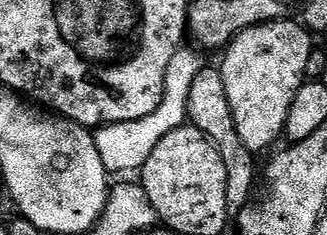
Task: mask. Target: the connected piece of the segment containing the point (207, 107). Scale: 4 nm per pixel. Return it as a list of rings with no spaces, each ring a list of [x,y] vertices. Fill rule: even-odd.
[[[202,68],[199,76],[195,76],[195,84],[191,84],[191,96],[189,97],[188,121],[199,132],[208,136],[209,141],[217,147],[217,151],[223,156],[227,168],[227,208],[230,215],[236,216],[244,212],[250,205],[253,194],[253,158],[254,151],[239,140],[239,132],[235,128],[235,120],[231,116],[231,104],[227,104],[227,91],[223,88],[220,69]]]

